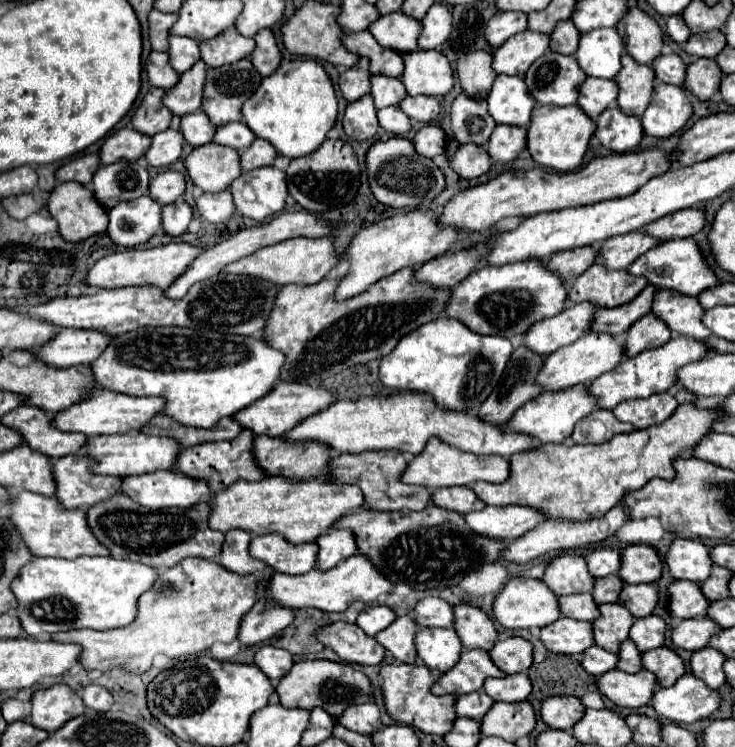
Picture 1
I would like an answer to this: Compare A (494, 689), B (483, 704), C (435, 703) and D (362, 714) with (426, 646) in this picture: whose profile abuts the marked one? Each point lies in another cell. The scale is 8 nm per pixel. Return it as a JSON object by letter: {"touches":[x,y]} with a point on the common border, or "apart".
{"A":"apart","B":"apart","C":{"touches":[429,668]},"D":"apart"}

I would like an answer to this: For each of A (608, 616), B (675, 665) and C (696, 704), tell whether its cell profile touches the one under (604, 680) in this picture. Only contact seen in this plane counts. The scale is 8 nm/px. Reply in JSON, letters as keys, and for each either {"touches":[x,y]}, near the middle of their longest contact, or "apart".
{"A":"apart","B":{"touches":[652,674]},"C":{"touches":[652,695]}}

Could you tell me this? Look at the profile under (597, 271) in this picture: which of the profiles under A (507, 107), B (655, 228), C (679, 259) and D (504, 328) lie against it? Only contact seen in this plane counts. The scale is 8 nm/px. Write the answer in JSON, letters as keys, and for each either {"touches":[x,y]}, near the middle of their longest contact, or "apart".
{"A":"apart","B":"apart","C":{"touches":[639,275]},"D":{"touches":[568,295]}}

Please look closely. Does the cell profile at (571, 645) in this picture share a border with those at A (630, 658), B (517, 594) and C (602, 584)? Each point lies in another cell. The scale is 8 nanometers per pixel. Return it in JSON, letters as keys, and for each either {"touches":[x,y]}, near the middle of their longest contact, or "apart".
{"A":"apart","B":{"touches":[550,623]},"C":"apart"}

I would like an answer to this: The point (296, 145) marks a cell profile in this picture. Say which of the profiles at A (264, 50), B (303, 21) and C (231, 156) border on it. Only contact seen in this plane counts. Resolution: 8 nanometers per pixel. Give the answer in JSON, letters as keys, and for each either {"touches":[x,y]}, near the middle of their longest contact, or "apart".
{"A":{"touches":[271,72]},"B":{"touches":[311,58]},"C":"apart"}

